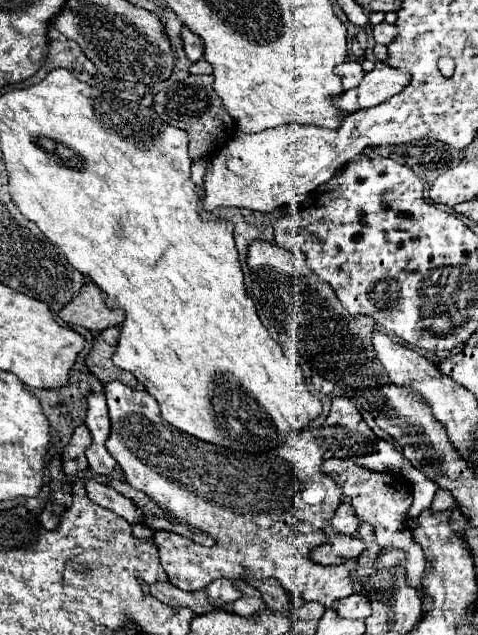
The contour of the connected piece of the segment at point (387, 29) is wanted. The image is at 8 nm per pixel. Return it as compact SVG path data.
M382 22L382 24L378 24L378 26L372 28L372 36L380 44L390 44L394 40L394 34L398 34L398 28L394 24Z

